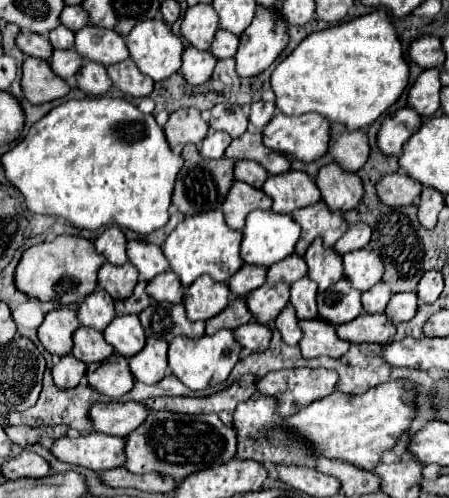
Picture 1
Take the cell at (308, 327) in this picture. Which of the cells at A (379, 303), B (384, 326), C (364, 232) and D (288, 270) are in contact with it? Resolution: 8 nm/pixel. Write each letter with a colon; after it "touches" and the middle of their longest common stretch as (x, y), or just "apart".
A: apart
B: touches (341, 337)
C: apart
D: apart

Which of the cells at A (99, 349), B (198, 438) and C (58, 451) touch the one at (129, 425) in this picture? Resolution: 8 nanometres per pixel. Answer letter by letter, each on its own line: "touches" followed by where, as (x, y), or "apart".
A: apart
B: touches (138, 426)
C: touches (108, 434)

